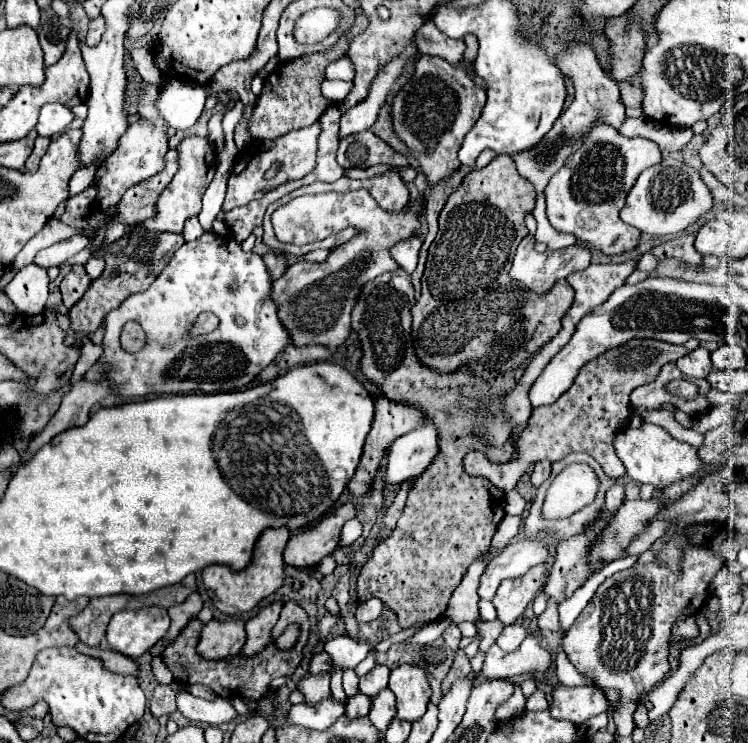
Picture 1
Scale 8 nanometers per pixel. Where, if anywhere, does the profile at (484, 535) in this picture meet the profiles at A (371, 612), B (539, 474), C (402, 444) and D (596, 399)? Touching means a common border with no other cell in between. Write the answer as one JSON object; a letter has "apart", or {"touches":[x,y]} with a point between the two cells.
{"A":{"touches":[372,599]},"B":"apart","C":{"touches":[438,447]},"D":{"touches":[514,447]}}

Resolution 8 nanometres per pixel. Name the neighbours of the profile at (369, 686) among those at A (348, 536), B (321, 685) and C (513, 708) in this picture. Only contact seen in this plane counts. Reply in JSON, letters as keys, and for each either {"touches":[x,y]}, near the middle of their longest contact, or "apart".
{"A":"apart","B":"apart","C":"apart"}

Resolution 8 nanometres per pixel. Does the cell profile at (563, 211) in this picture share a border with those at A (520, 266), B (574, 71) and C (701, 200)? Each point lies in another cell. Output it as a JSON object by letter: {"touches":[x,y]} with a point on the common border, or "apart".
{"A":{"touches":[584,245]},"B":{"touches":[559,169]},"C":{"touches":[627,196]}}

